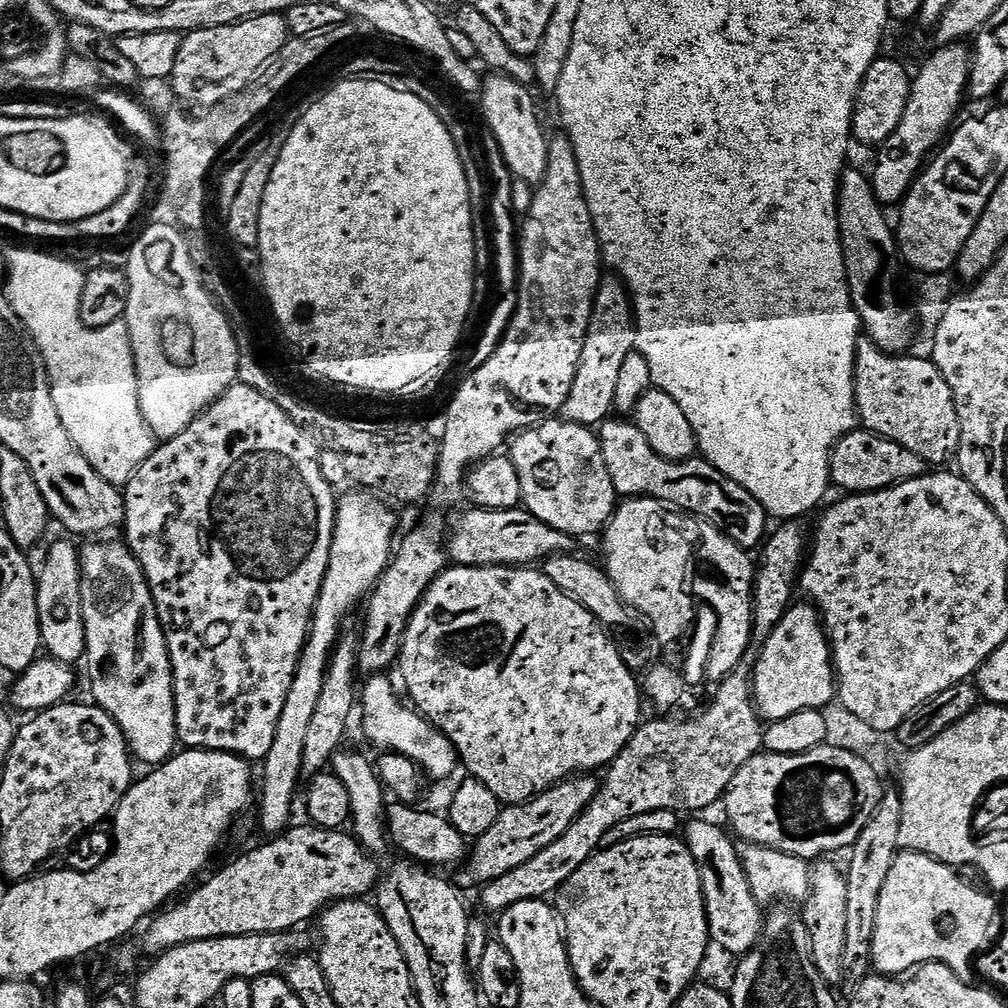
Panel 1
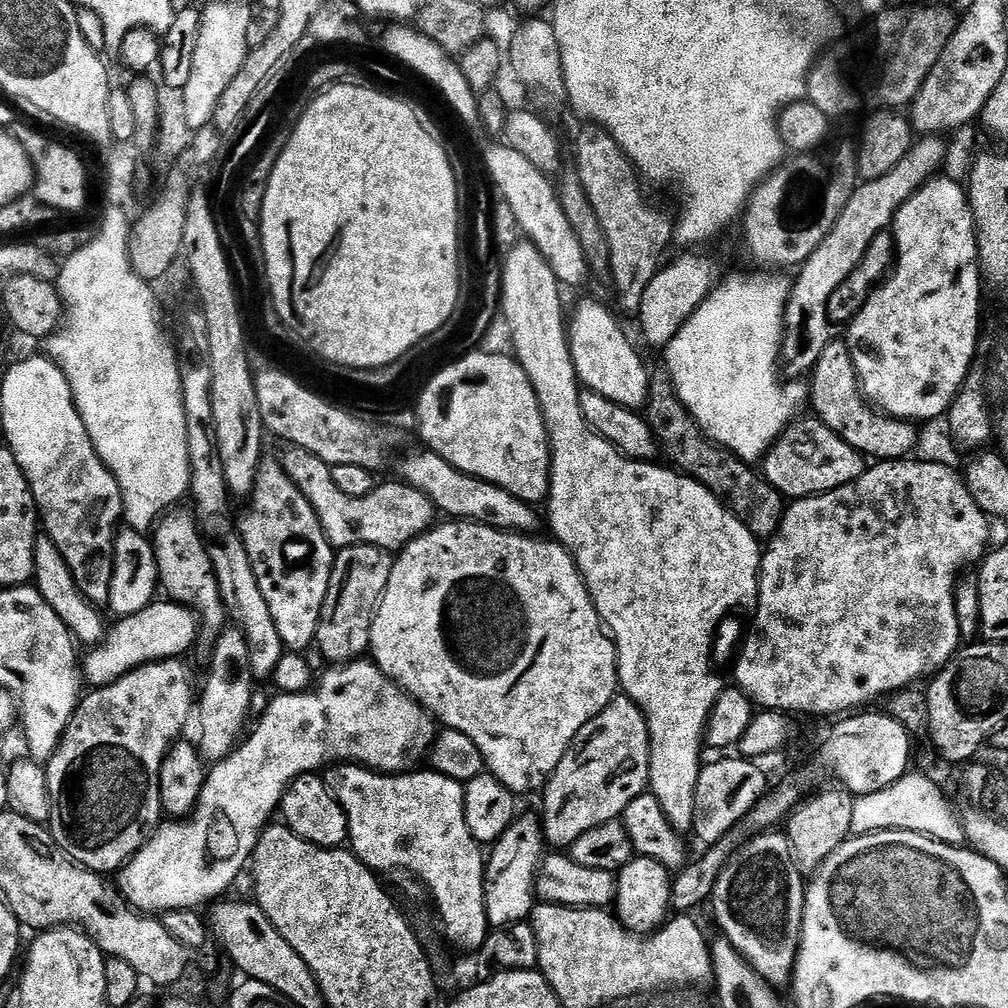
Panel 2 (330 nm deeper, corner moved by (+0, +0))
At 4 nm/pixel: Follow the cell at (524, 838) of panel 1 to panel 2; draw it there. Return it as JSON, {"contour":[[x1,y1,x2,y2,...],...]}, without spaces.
{"contour":[[623,694,617,695,616,699,608,705,606,710,602,710,590,722,586,722,586,726,582,726,579,738,569,746,568,753,562,758,562,762,556,767,556,772,548,781,543,789,544,796,544,812,542,811,542,827,544,837,549,845,552,844,553,849,568,850,571,849,572,843,578,838,582,838,582,834,586,834,586,830,594,830,594,826,602,826,602,822,610,822,617,818,623,817,626,806,630,806,630,802,634,802,634,798,645,795,646,789,649,787,648,775,650,774,650,756,652,754,652,739,648,736,648,722,644,717,644,712,637,704]]}

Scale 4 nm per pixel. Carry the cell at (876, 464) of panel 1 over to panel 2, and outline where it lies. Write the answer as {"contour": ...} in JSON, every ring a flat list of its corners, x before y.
{"contour":[[798,420,785,428,762,461,764,479,782,495,786,498,820,496,838,486,854,482,865,472,866,458,857,448,850,446,850,442,834,434,834,430,826,427,821,420]]}

